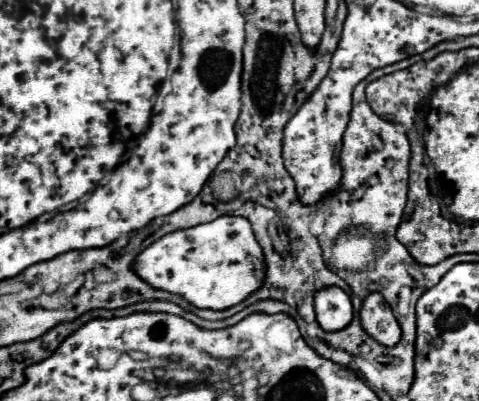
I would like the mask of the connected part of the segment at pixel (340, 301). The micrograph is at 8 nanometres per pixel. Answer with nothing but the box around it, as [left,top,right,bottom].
[314,287,352,331]

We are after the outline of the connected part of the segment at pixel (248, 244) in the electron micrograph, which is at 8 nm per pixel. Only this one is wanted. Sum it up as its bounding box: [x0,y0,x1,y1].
[132,215,266,309]

